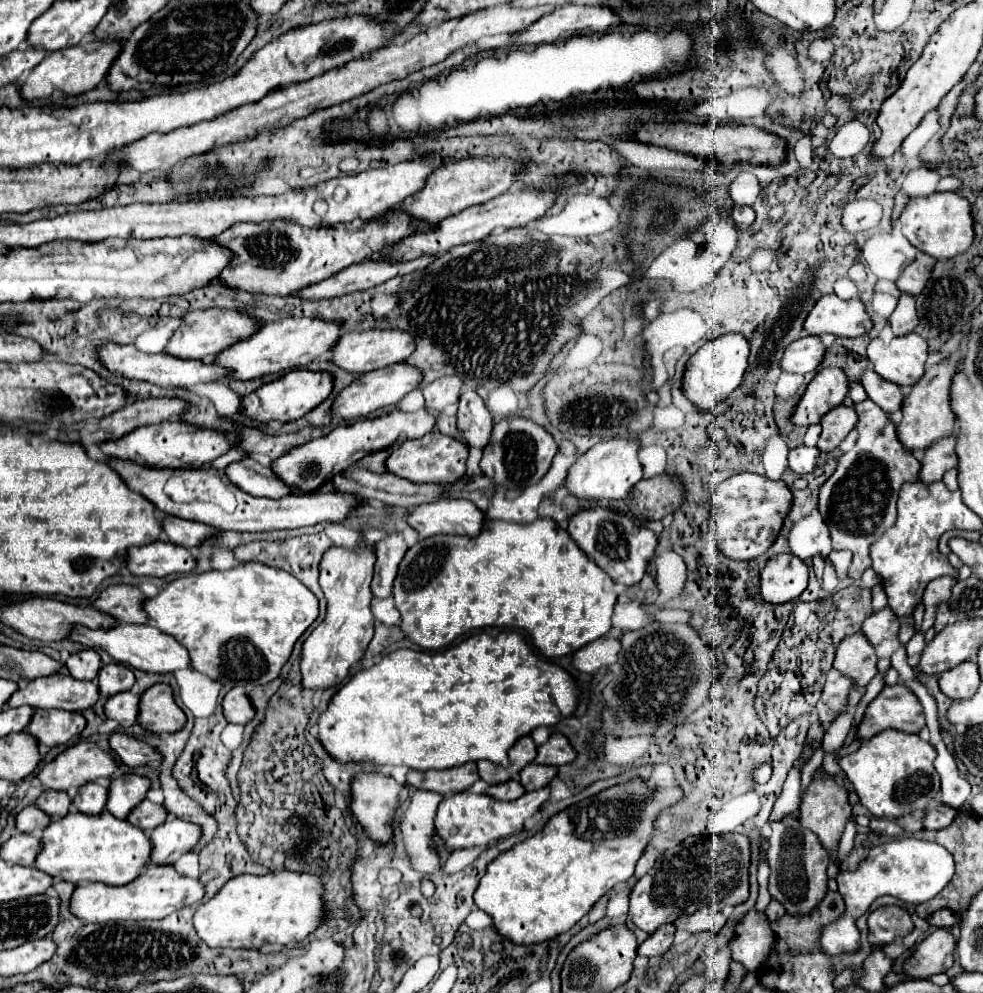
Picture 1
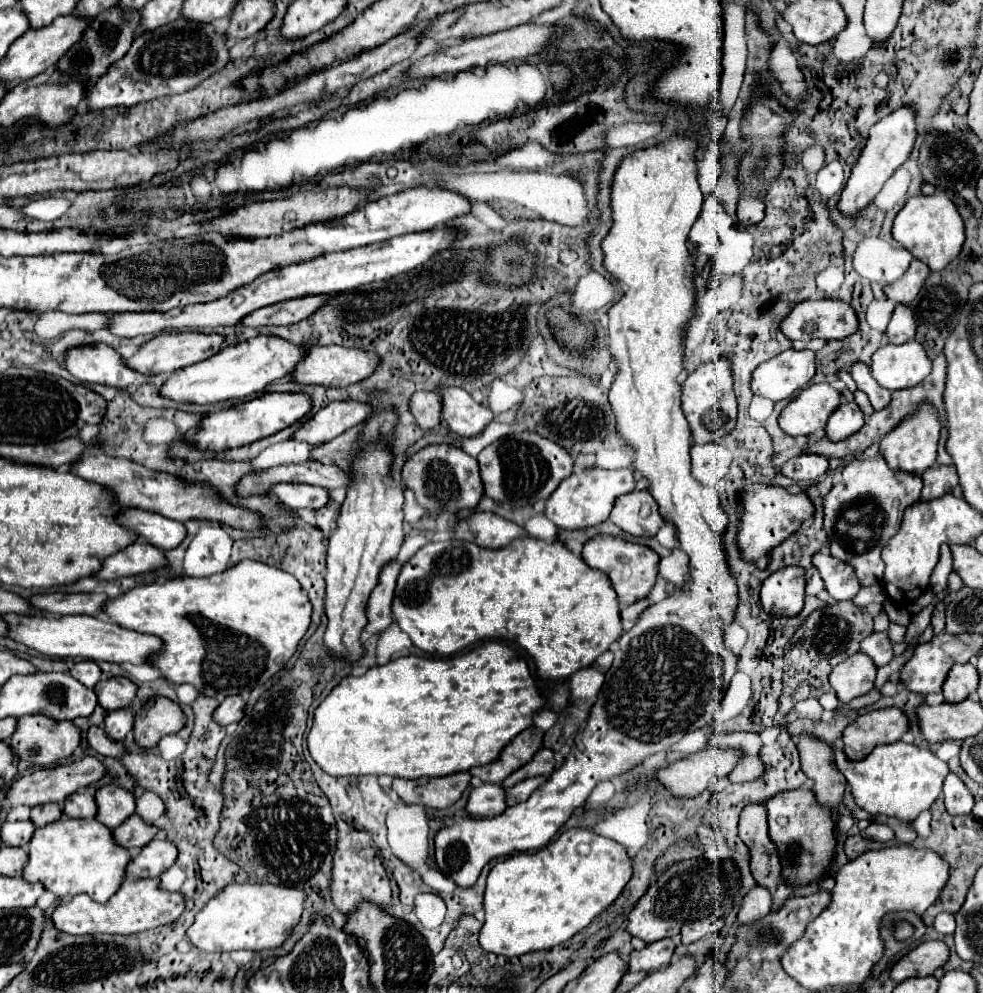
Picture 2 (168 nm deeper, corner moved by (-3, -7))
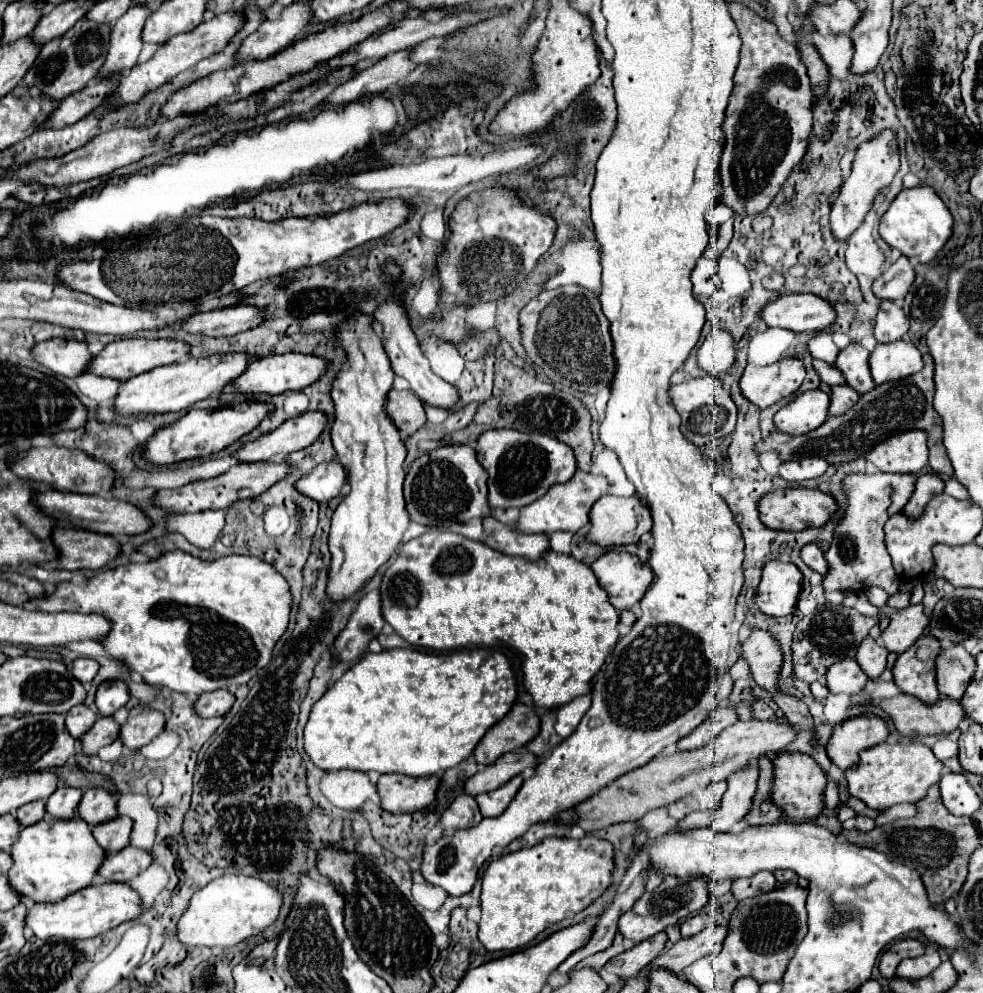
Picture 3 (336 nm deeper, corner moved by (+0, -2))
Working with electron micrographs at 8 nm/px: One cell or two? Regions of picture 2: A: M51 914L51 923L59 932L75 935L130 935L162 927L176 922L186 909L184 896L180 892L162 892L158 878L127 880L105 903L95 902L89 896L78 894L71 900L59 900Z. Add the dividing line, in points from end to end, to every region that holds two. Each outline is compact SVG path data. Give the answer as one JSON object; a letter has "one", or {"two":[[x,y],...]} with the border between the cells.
{"A":"one"}

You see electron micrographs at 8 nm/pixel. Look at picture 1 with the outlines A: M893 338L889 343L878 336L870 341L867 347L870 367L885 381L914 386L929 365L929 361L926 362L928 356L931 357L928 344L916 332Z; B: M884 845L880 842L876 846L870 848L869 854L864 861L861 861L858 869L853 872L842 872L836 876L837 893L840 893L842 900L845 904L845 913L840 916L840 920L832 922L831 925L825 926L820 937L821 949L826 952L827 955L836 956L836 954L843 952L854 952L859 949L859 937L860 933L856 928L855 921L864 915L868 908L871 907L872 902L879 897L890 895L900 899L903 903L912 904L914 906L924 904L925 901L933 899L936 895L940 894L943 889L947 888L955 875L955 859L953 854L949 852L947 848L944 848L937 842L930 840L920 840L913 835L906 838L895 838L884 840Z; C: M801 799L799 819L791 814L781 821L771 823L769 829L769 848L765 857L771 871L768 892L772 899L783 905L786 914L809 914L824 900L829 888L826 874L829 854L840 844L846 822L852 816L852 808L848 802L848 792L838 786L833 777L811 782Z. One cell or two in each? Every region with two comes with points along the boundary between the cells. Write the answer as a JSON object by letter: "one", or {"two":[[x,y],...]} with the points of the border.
{"A":"one","B":"one","C":{"two":[[798,819],[805,828],[815,835],[817,841],[829,853]]}}

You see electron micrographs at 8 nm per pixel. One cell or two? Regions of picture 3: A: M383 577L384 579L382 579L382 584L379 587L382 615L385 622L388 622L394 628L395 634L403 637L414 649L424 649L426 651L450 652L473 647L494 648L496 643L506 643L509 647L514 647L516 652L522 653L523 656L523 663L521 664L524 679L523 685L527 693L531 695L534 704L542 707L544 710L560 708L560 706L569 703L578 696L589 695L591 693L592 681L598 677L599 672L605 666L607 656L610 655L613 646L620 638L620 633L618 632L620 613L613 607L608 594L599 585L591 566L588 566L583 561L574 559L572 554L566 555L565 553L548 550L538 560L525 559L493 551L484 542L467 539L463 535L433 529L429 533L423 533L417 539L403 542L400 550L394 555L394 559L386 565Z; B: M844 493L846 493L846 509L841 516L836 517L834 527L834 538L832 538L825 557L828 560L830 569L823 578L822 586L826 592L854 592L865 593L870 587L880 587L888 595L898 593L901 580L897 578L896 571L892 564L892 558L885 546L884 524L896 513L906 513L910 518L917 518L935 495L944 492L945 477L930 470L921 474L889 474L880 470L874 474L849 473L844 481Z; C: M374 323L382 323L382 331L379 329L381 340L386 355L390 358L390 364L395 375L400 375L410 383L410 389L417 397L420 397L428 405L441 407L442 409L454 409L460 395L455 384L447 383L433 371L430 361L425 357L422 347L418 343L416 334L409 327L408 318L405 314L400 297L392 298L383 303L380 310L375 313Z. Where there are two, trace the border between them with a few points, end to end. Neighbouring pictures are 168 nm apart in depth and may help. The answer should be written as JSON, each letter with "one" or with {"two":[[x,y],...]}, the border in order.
{"A":"one","B":{"two":[[919,474],[915,480],[914,490],[903,506],[903,511]]},"C":"one"}

